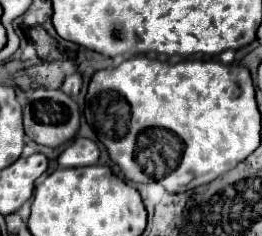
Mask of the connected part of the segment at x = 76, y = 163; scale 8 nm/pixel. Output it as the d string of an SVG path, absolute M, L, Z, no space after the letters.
M75 137L57 157L59 167L87 167L97 165L97 161L99 161L99 147L91 139L83 137Z

